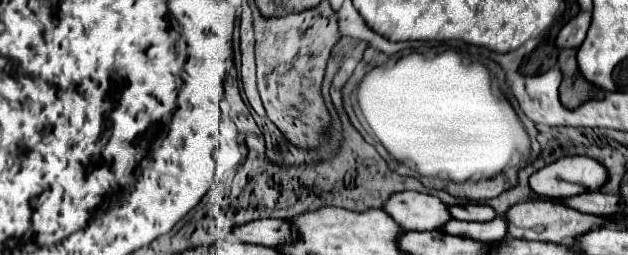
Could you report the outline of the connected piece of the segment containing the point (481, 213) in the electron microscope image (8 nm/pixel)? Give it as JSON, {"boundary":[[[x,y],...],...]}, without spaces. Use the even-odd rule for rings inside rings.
{"boundary":[[[456,204],[448,206],[450,216],[456,220],[474,220],[474,222],[488,222],[496,218],[496,212],[488,204]]]}

